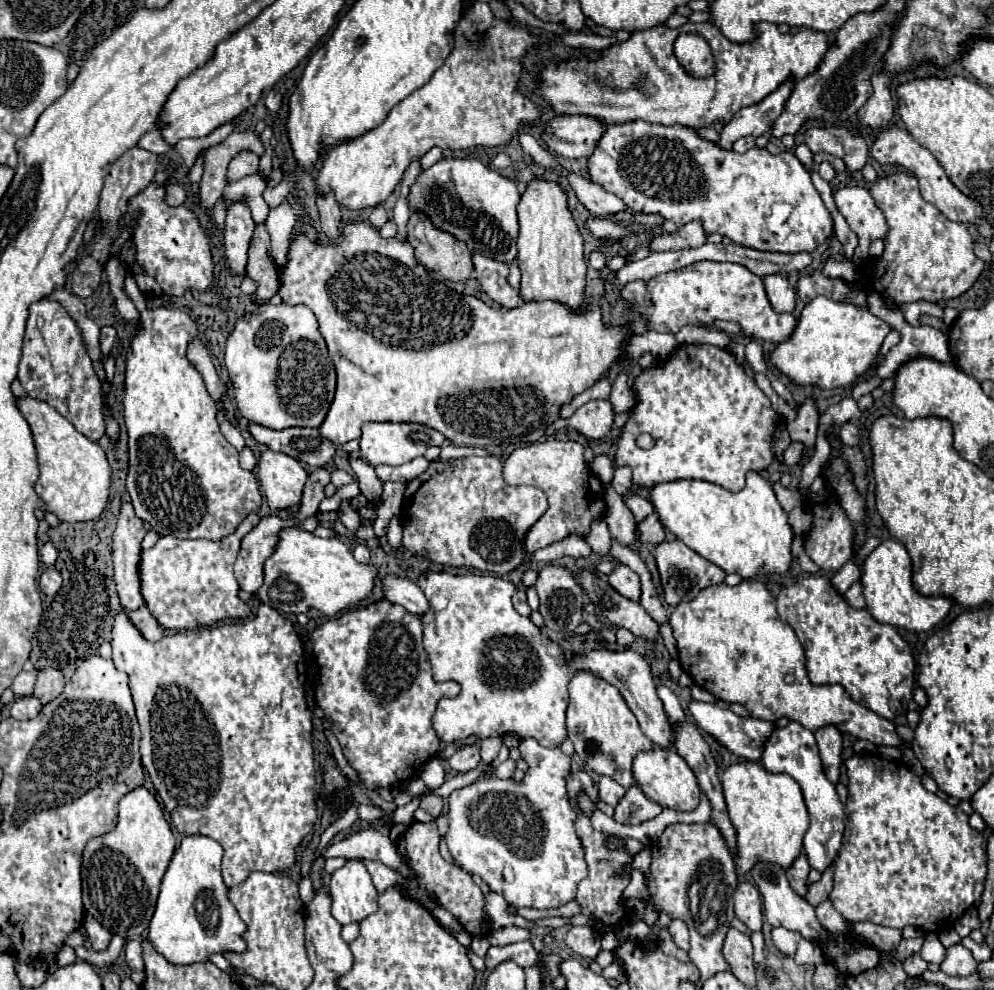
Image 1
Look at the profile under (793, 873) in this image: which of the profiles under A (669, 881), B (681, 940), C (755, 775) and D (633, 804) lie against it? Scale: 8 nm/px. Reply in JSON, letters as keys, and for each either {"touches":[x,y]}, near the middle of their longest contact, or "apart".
{"A":"apart","B":"apart","C":{"touches":[794,861]},"D":"apart"}

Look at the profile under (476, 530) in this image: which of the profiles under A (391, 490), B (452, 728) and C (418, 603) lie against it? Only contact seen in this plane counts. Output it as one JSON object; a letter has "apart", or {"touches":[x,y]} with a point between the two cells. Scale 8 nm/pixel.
{"A":{"touches":[402,500]},"B":{"touches":[493,574]},"C":"apart"}

